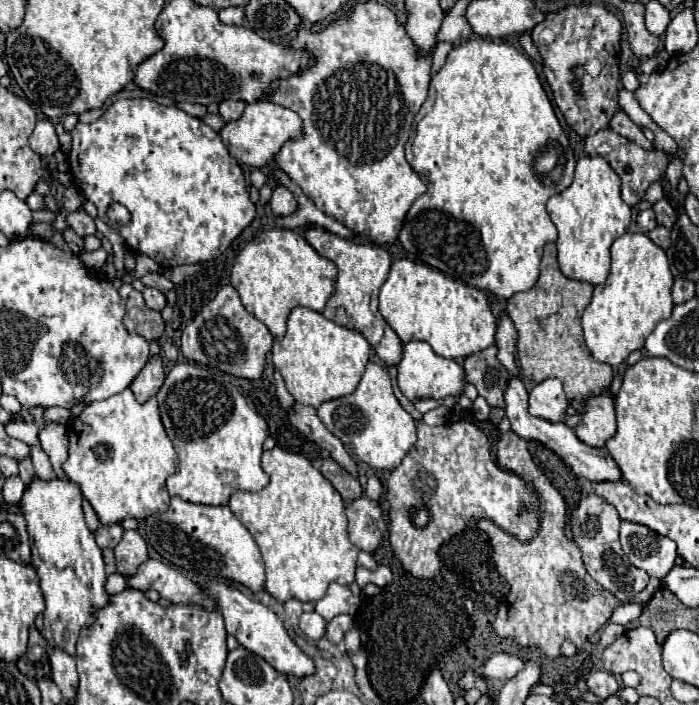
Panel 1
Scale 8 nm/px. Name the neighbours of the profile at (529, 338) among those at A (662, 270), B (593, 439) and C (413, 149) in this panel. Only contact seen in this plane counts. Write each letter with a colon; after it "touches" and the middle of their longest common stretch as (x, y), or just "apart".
A: touches (584, 337)
B: touches (595, 394)
C: touches (539, 273)

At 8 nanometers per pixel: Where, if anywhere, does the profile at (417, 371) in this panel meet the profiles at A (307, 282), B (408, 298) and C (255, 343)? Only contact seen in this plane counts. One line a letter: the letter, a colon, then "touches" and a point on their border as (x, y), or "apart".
A: apart
B: touches (431, 347)
C: apart

